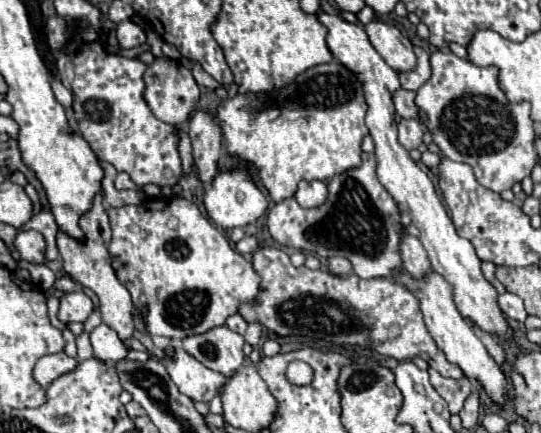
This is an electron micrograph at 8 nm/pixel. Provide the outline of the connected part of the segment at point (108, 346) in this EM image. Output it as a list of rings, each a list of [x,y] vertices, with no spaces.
[[[101,323],[99,327],[93,329],[91,345],[93,345],[95,357],[101,361],[115,361],[117,363],[127,357],[127,347],[121,343],[117,333],[111,327],[107,327],[105,323]]]

